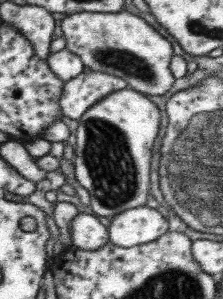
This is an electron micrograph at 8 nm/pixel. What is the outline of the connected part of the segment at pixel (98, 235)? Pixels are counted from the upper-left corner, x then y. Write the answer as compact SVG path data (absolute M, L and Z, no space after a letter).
M77 213L69 225L72 245L88 251L97 250L110 242L108 227L96 215Z

